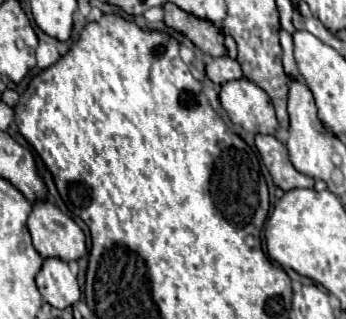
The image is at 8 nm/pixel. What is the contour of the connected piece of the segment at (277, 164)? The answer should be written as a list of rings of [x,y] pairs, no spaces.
[[[259,134],[255,138],[255,146],[267,166],[267,170],[273,176],[273,182],[281,190],[293,190],[293,188],[313,188],[315,180],[311,176],[305,176],[295,170],[295,166],[289,162],[289,154],[285,144],[281,144],[275,136],[263,136]]]

